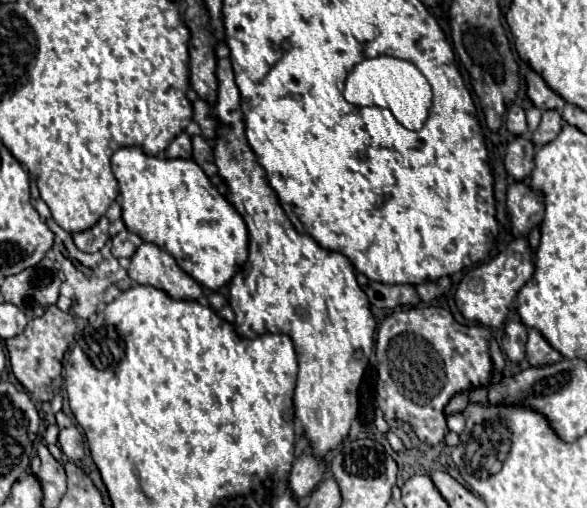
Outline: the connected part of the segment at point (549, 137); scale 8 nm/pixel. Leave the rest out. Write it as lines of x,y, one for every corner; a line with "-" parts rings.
558,110
544,112
544,114
542,114
542,122
540,122
540,126
530,134
530,140
532,140
532,144
534,144
536,148
540,148
540,146
552,142
552,140
558,136
560,128
562,128
560,112
558,112

